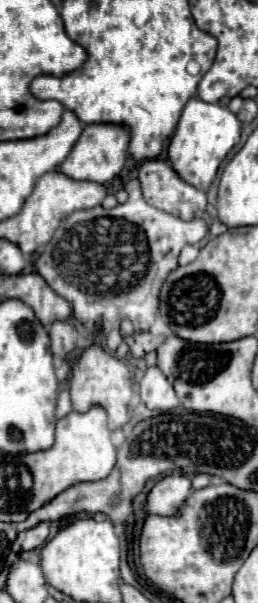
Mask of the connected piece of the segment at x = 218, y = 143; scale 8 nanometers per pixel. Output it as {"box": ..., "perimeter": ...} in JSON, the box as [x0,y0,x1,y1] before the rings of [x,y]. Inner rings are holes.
{"box":[169,98,241,192],"perimeter":[[[191,98],[183,108],[181,120],[171,138],[169,162],[183,180],[189,180],[189,184],[207,192],[217,176],[219,164],[229,154],[229,150],[239,142],[239,138],[241,138],[241,122],[237,120],[237,116],[233,116],[229,108],[203,102],[201,98]]]}

